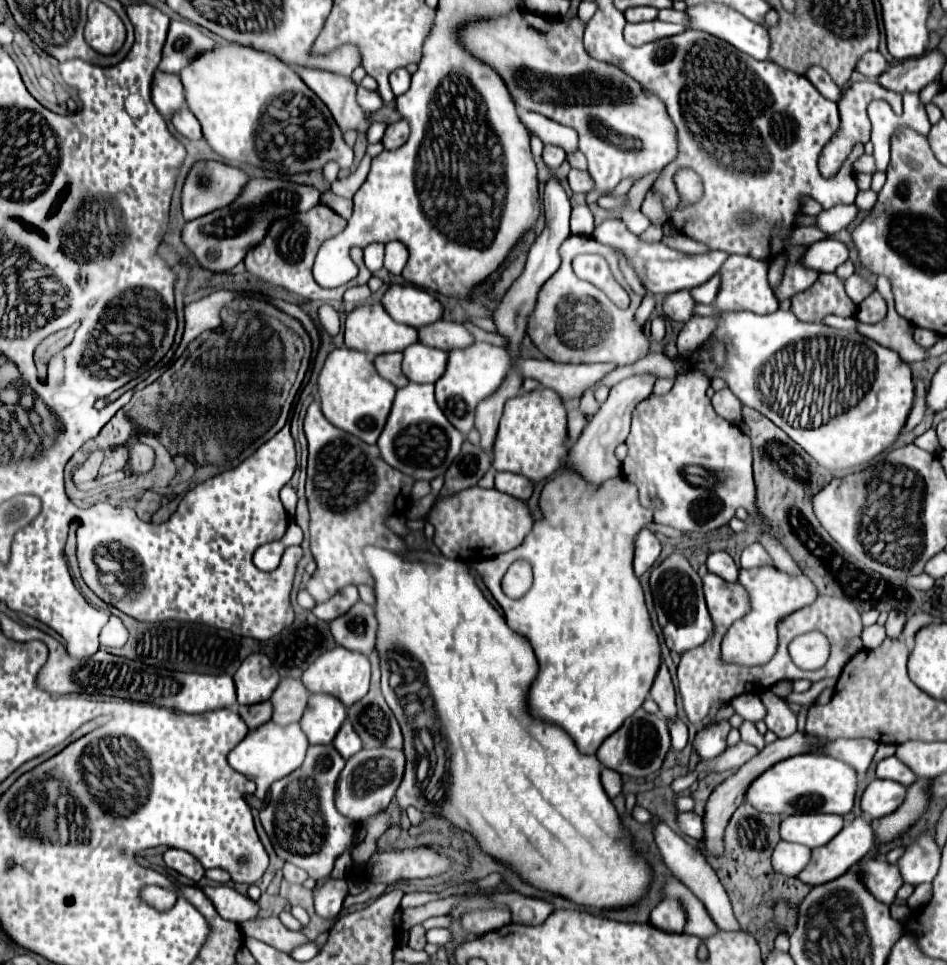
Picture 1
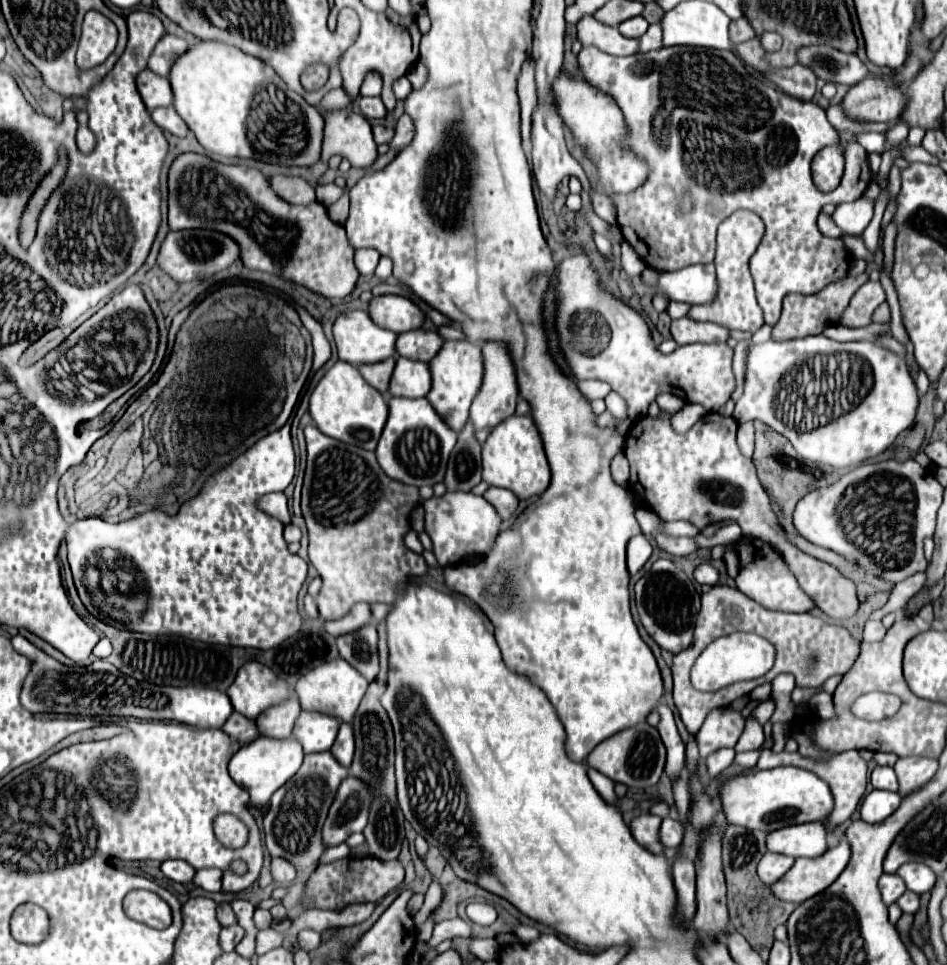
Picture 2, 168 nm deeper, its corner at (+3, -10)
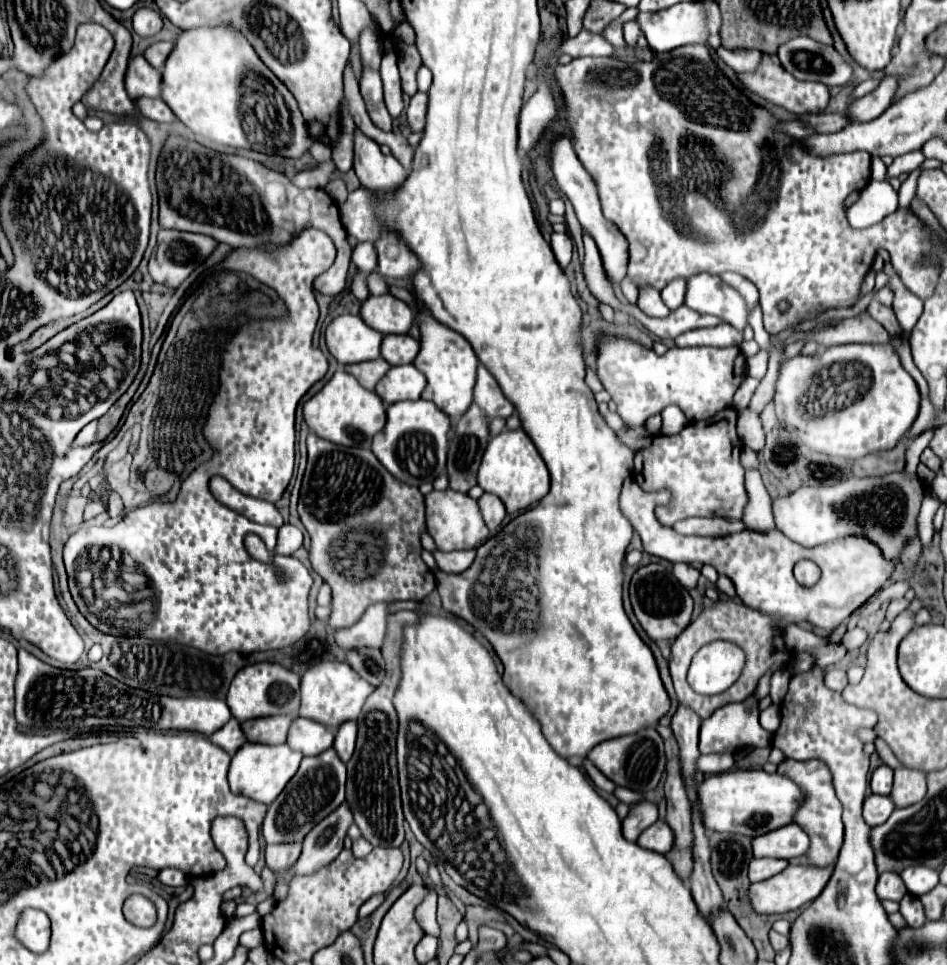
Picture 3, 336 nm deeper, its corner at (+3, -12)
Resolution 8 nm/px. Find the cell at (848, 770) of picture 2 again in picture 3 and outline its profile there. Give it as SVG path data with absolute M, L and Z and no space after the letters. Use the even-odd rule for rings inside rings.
M784 759L778 765L780 775L790 775L804 791L810 791L810 799L802 805L802 811L798 811L798 819L794 819L808 835L810 835L810 851L802 855L802 859L790 859L790 863L802 863L802 865L830 865L838 859L840 847L842 847L842 835L844 835L844 823L842 823L842 803L834 793L830 771L826 771L826 765L822 761L796 761L796 759Z

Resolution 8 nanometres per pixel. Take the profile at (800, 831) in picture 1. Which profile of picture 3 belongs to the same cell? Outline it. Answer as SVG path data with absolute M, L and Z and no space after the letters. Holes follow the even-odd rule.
M790 823L778 831L770 831L762 837L752 839L754 857L780 857L794 859L802 857L810 847L808 833L798 827L798 823Z

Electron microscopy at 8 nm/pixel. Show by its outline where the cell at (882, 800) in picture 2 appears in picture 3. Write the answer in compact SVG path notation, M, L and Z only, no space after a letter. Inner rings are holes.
M870 795L866 797L864 801L864 821L870 825L870 827L876 827L876 825L882 825L890 813L896 809L896 805L892 803L890 797L884 797L884 795Z

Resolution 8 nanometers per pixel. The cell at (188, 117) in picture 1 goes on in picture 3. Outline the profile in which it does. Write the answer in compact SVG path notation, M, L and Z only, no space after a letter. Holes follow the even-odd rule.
M138 99L136 107L144 117L148 117L156 123L174 123L176 121L176 115L162 99Z

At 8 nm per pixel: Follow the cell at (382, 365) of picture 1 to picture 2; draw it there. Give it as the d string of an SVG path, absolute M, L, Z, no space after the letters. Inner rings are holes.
M390 357L386 361L380 361L380 363L374 363L374 365L360 365L358 371L362 373L362 377L366 379L368 385L372 385L382 395L386 395L388 393L388 381L392 377L394 365L396 365L396 359Z

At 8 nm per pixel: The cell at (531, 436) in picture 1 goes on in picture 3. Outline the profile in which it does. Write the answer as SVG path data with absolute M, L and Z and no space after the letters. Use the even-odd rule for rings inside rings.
M506 429L488 441L488 447L478 471L478 485L488 493L498 495L504 501L508 513L514 513L514 511L524 511L528 507L534 507L548 493L550 475L544 459L536 451L526 431Z

